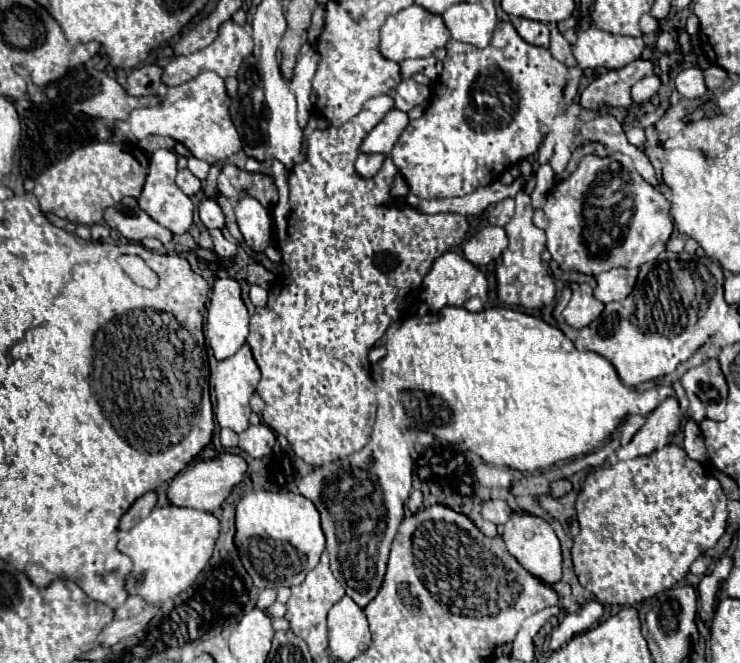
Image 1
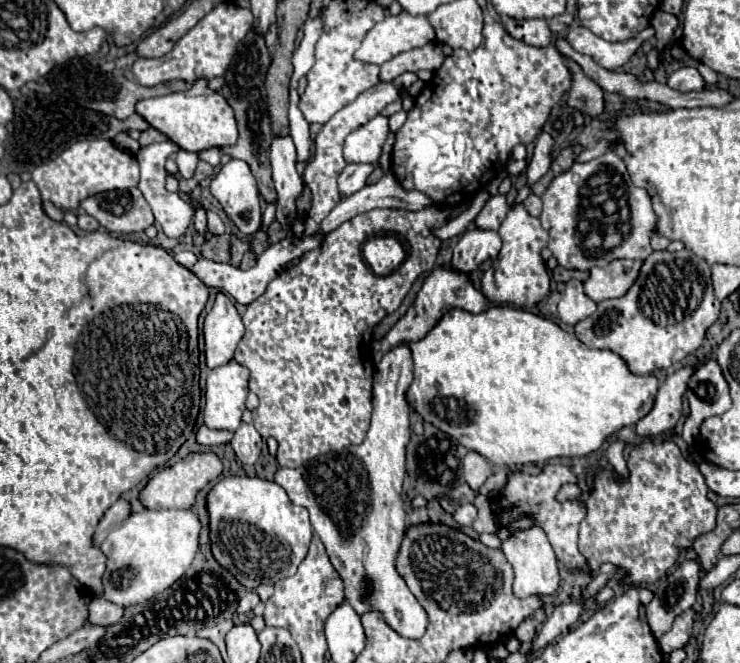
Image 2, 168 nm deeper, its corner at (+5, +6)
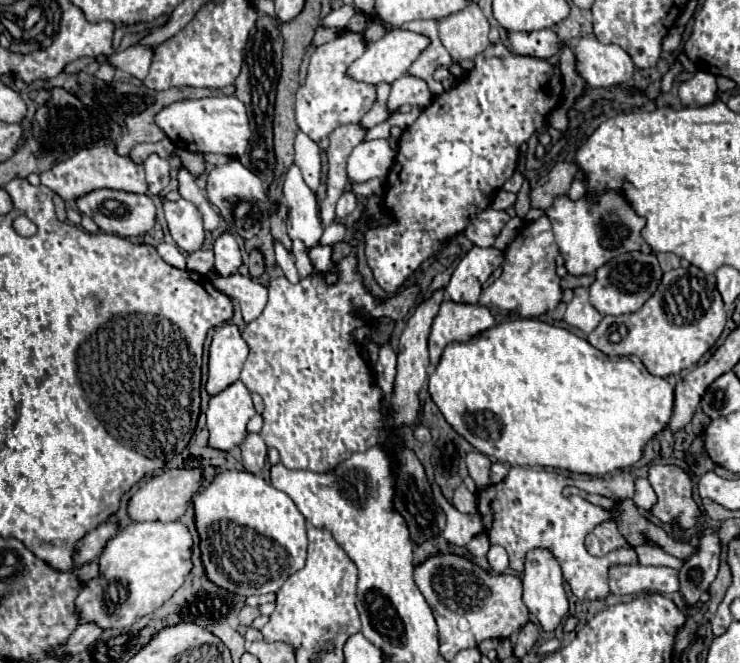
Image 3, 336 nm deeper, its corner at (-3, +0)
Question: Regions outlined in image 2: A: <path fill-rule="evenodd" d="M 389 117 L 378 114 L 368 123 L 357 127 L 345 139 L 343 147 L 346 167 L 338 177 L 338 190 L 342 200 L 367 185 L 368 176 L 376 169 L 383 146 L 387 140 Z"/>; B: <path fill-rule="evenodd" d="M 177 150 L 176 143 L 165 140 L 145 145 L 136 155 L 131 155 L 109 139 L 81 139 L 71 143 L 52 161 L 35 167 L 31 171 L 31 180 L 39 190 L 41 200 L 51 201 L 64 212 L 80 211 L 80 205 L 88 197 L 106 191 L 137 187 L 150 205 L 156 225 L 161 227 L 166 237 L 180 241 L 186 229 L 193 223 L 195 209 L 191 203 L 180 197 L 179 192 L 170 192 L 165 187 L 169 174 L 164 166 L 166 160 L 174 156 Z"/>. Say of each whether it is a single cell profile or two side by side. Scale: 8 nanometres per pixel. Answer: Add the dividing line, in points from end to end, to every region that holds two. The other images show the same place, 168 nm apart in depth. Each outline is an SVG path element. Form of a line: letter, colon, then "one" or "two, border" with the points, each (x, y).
A: two, border (347, 163), (373, 162), (376, 164)
B: two, border (135, 155), (134, 157), (139, 165), (139, 181), (137, 186)

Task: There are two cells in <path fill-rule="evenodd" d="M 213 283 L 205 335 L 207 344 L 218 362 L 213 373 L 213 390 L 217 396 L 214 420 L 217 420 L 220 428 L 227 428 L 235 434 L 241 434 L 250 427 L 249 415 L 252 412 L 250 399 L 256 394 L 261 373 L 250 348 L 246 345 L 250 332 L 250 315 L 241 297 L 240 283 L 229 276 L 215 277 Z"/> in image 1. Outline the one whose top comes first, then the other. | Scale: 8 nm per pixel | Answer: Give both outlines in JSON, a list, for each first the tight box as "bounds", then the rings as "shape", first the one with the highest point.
[{"bounds":[205,276,250,362],"shape":[[[229,276],[215,277],[213,283],[208,304],[205,335],[207,344],[218,362],[233,357],[240,347],[246,344],[250,332],[250,315],[241,297],[240,283],[235,278],[232,279]]]},{"bounds":[213,344,261,434],"shape":[[[245,344],[240,347],[233,357],[218,361],[214,371],[213,390],[217,396],[214,420],[217,420],[220,428],[227,428],[235,434],[241,434],[250,427],[249,415],[252,412],[250,399],[256,394],[256,388],[261,377],[259,367],[257,367],[257,363],[255,363],[253,355],[251,355],[250,348]]]}]

